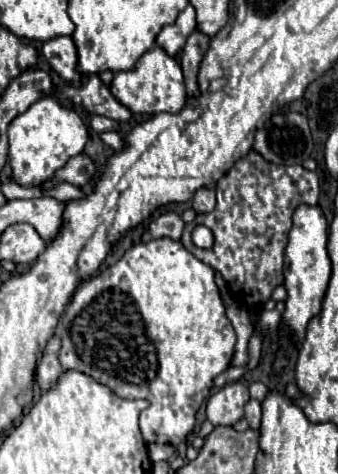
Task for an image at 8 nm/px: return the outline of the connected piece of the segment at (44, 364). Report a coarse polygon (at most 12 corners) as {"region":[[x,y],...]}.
{"region":[[54,335],[38,363],[38,385],[46,391],[62,373]]}

